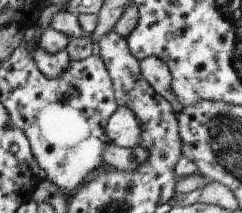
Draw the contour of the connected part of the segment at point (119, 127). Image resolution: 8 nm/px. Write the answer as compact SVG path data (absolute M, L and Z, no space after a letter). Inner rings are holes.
M119 106L107 119L105 134L109 141L119 148L135 148L139 144L141 124L129 108Z

